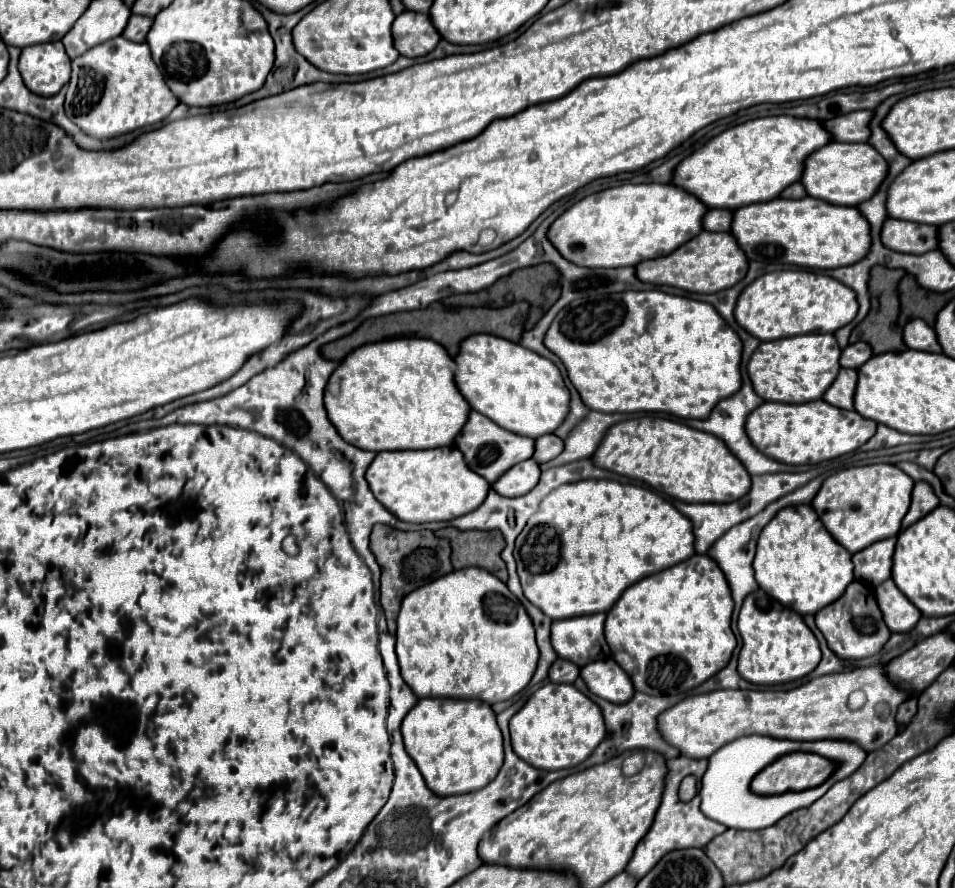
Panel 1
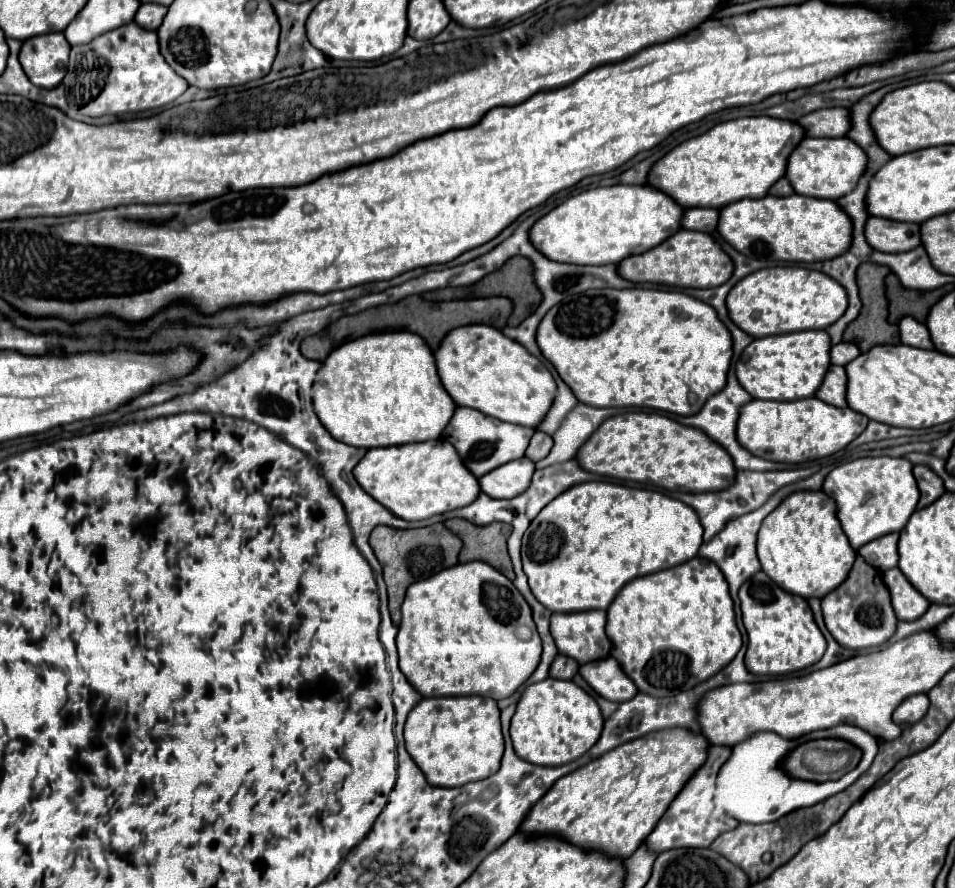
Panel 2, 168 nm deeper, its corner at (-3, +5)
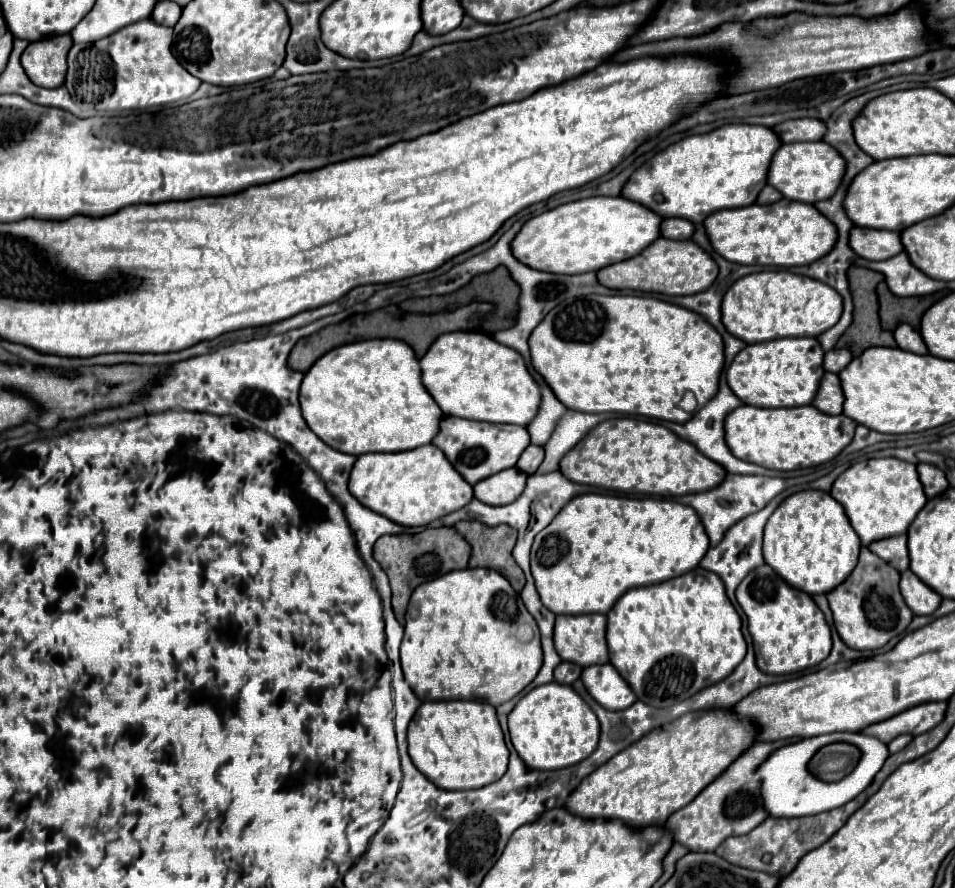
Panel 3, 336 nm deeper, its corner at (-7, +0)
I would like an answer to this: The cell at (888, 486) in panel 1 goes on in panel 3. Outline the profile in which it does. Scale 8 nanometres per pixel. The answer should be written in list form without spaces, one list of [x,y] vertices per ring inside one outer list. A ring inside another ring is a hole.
[[[873,458],[871,464],[853,464],[833,482],[831,496],[845,508],[861,546],[869,546],[881,538],[905,534],[913,518],[927,504],[915,464],[903,462],[899,458]]]

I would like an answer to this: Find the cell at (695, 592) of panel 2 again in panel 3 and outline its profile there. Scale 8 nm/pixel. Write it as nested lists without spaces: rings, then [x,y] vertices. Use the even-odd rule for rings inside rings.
[[[695,568],[683,576],[661,584],[627,590],[607,614],[607,644],[611,664],[625,678],[637,698],[649,706],[675,706],[705,686],[727,678],[745,658],[745,638],[741,634],[741,618],[725,594],[721,578],[705,568]]]

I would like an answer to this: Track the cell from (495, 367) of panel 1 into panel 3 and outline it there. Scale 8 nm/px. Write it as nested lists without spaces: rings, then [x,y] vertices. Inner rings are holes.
[[[483,332],[441,334],[431,344],[429,352],[421,358],[421,370],[423,370],[425,388],[429,390],[429,394],[435,398],[435,402],[447,416],[527,426],[539,412],[541,388],[535,382],[535,378],[529,374],[525,360],[521,358],[521,354],[517,354],[517,350],[497,344],[497,340],[491,338],[489,334],[483,334]]]

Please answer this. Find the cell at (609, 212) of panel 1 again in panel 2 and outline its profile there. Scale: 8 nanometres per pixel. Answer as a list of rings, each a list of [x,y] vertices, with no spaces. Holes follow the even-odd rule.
[[[647,185],[597,187],[597,189],[587,189],[579,195],[569,197],[567,201],[551,209],[547,215],[543,215],[539,221],[535,221],[535,225],[529,231],[529,241],[547,259],[559,261],[559,263],[573,263],[573,265],[619,263],[629,255],[639,255],[649,251],[651,247],[657,247],[661,241],[677,233],[681,229],[681,225],[677,225],[677,221],[681,221],[681,213],[683,213],[683,207],[671,201],[671,197]]]

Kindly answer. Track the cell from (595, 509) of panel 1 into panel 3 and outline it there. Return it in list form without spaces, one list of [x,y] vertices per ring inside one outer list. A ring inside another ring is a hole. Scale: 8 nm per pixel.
[[[611,494],[575,496],[553,522],[543,528],[531,548],[531,574],[541,602],[553,614],[607,614],[617,598],[629,588],[665,582],[699,566],[709,548],[709,538],[697,512],[673,500],[663,498],[627,498]]]

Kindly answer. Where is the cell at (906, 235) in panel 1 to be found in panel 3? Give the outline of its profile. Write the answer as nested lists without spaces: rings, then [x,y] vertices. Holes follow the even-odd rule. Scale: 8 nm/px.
[[[855,226],[851,230],[849,244],[859,256],[867,260],[887,260],[903,252],[899,232],[893,230],[873,230],[873,228]]]

